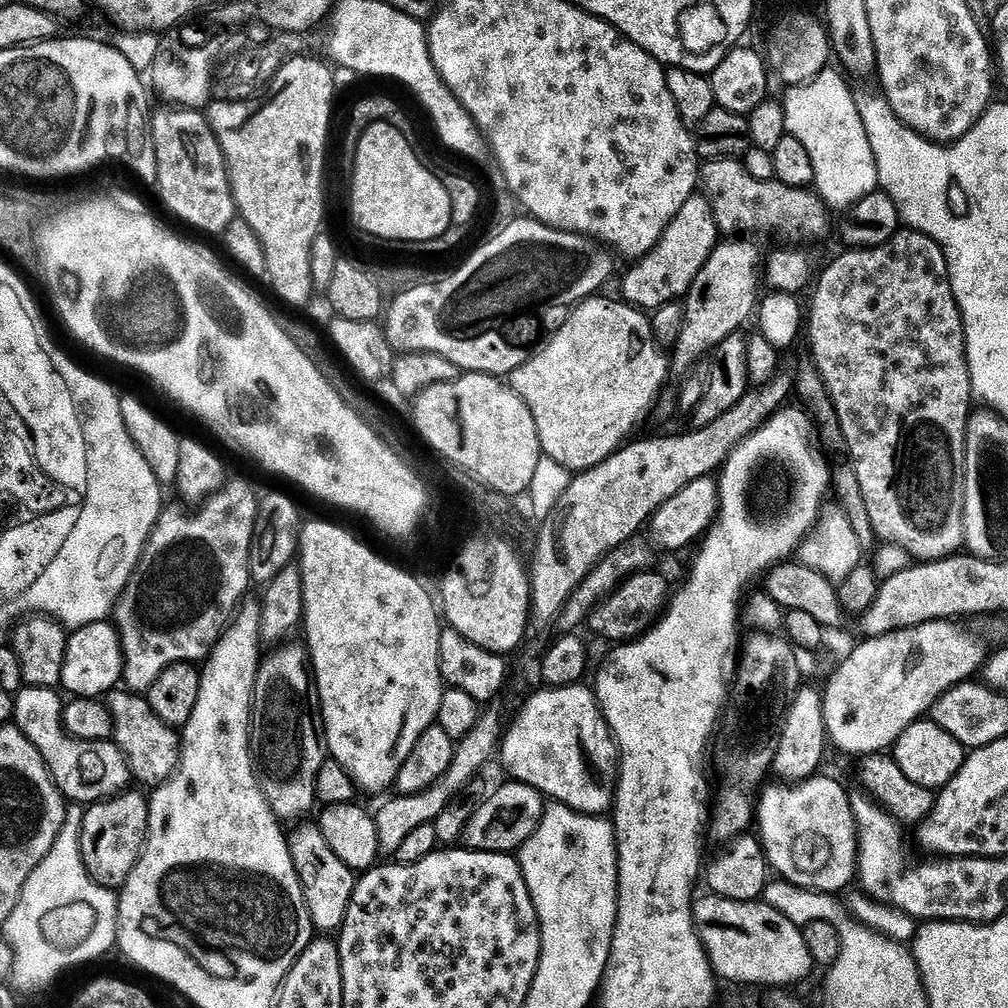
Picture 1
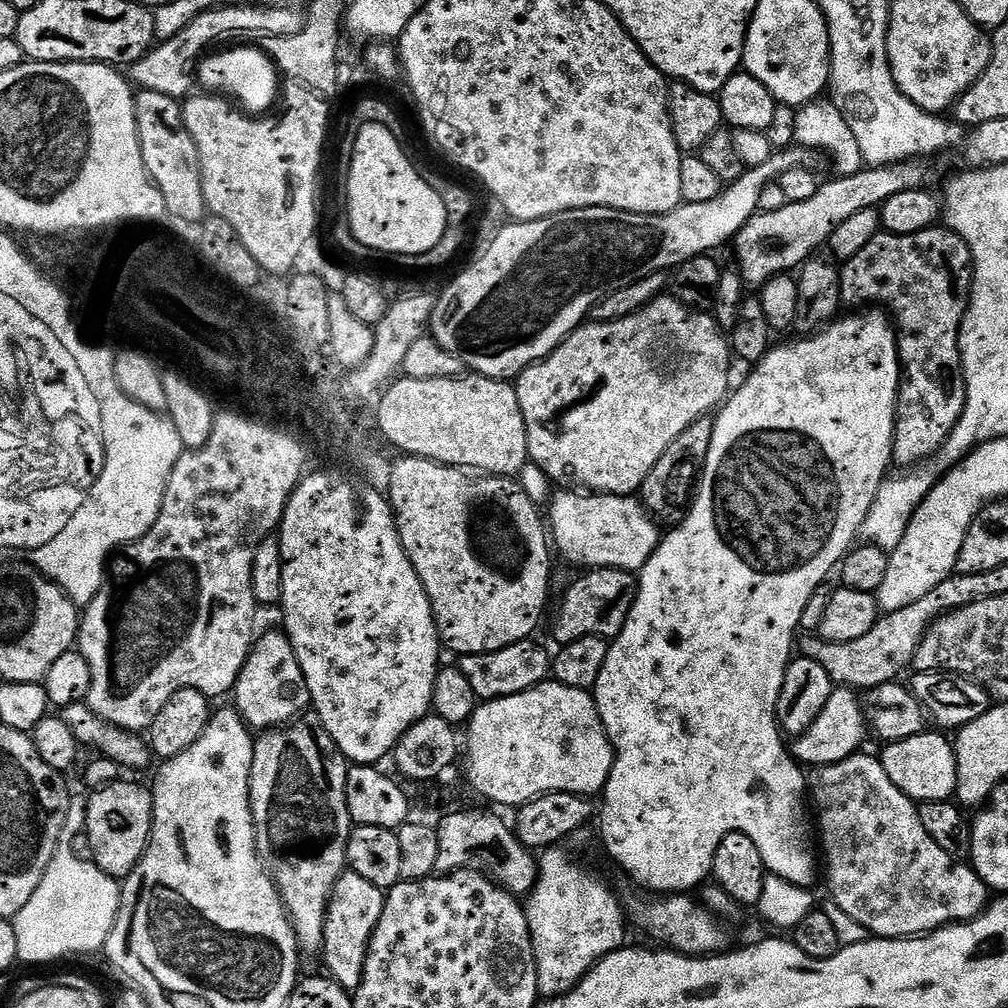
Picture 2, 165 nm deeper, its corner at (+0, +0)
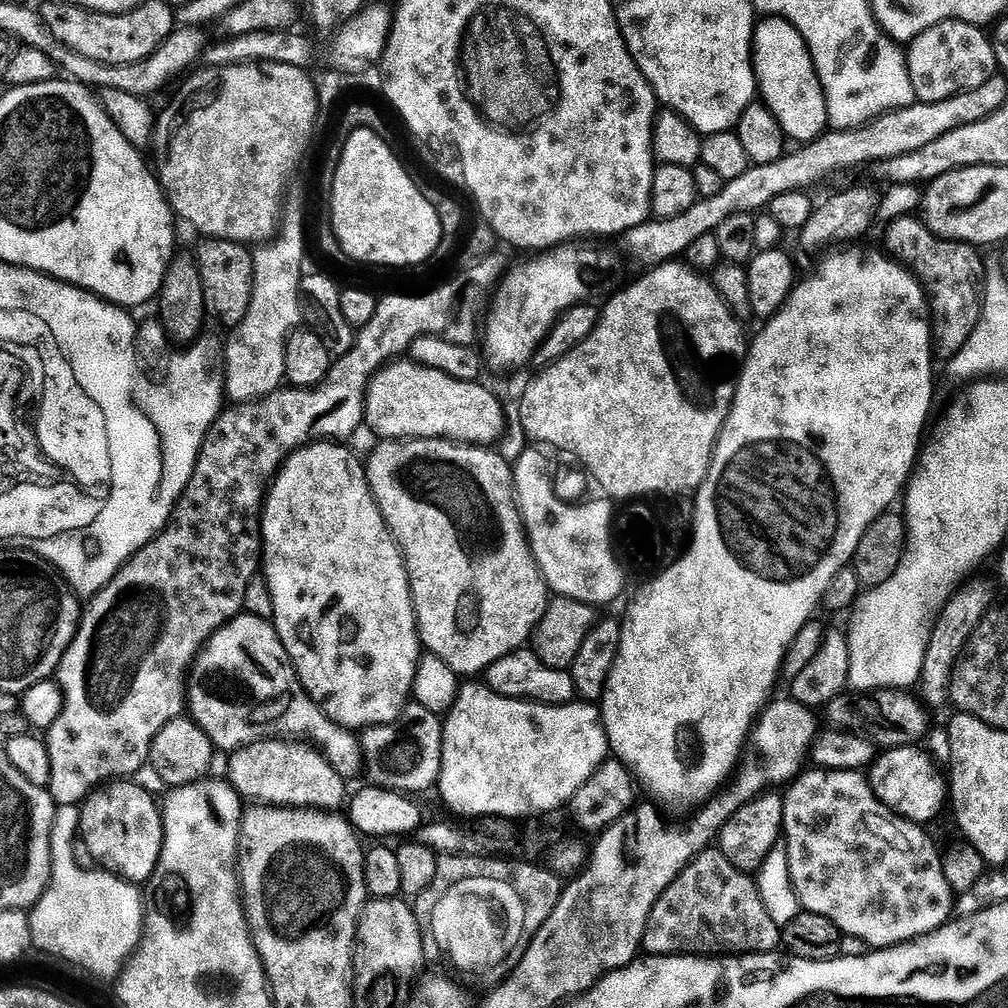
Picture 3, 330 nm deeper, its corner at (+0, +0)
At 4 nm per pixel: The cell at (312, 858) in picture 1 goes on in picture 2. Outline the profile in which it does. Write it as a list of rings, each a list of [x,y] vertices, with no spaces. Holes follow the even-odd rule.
[[[351,870],[343,872],[334,886],[332,897],[328,903],[328,913],[324,919],[322,957],[324,956],[324,964],[328,967],[325,968],[327,975],[331,976],[333,980],[337,980],[344,988],[354,990],[360,984],[362,970],[366,962],[366,954],[368,953],[368,943],[378,926],[378,918],[382,918],[385,895],[385,889],[379,888],[372,882],[368,882],[366,878],[362,878],[360,874]]]

